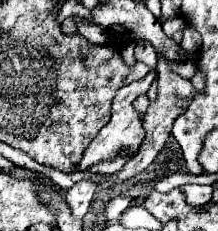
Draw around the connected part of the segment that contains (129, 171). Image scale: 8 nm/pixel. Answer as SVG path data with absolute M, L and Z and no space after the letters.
M158 54L158 66L156 66L156 70L158 70L158 96L156 96L156 102L152 102L152 104L148 106L148 112L146 112L146 116L144 116L146 138L144 138L144 142L142 142L138 154L136 154L132 160L128 160L120 172L116 172L116 174L108 176L106 180L102 180L102 182L98 184L100 188L112 188L112 186L124 184L126 180L130 180L130 178L134 178L136 174L144 172L144 170L154 162L156 154L162 150L164 142L168 140L168 136L170 136L170 132L172 132L172 124L174 124L174 120L178 118L178 114L182 114L182 110L186 110L186 100L192 98L194 88L192 88L190 80L186 80L186 78L178 76L176 72L172 72L170 64L162 58L162 54Z

